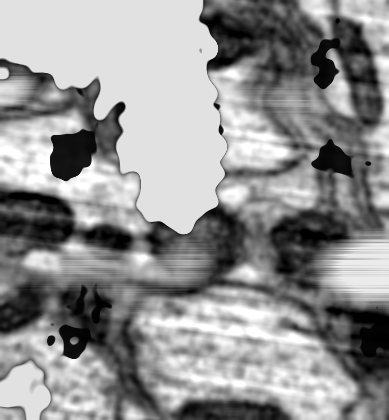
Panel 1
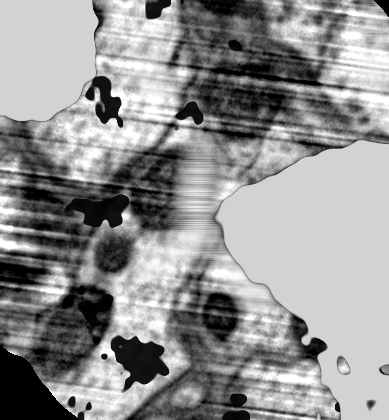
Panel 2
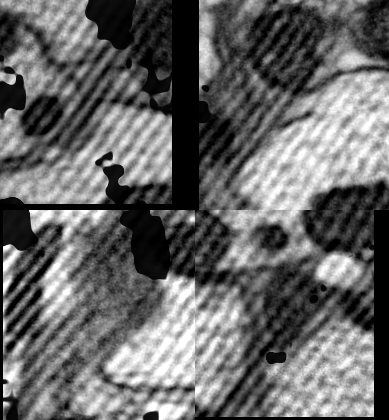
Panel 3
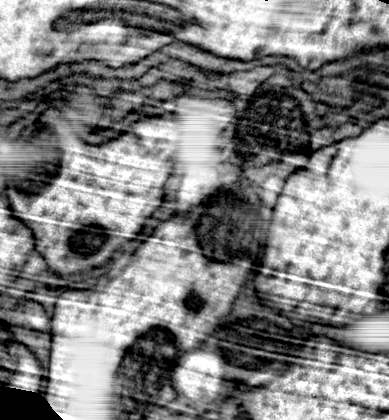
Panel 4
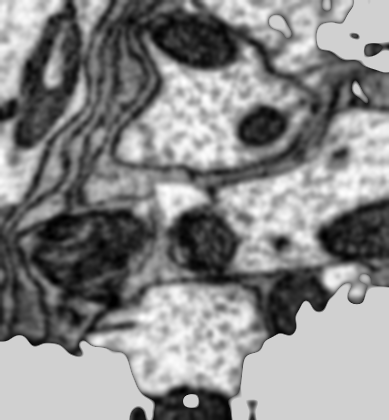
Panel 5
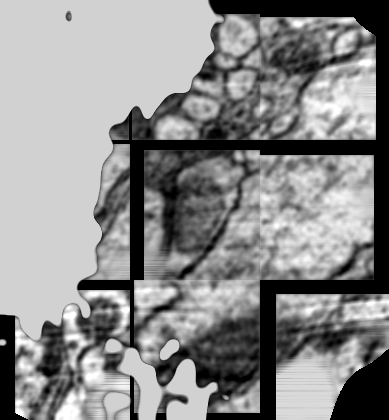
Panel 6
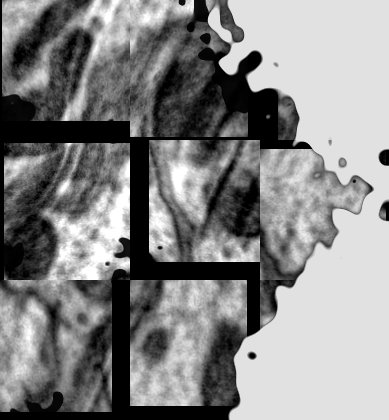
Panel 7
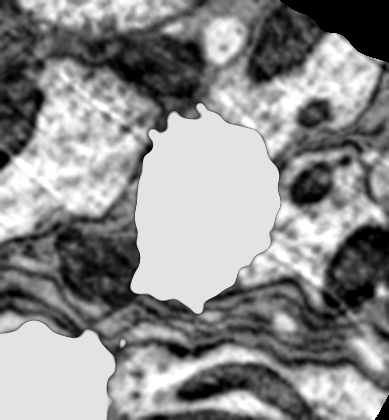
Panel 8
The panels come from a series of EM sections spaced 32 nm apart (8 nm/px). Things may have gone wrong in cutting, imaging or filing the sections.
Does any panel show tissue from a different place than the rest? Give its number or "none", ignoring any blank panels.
6

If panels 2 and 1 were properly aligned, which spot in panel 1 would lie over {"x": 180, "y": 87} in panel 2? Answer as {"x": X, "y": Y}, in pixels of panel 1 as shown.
{"x": 275, "y": 303}

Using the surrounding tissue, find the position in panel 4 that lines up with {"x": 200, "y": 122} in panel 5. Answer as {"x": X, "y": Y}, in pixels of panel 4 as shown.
{"x": 107, "y": 194}

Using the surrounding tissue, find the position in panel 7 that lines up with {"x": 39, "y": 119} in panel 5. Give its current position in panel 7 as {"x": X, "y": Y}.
{"x": 67, "y": 56}

